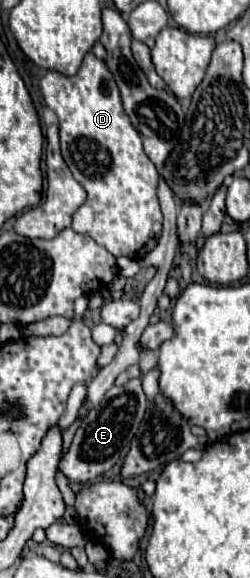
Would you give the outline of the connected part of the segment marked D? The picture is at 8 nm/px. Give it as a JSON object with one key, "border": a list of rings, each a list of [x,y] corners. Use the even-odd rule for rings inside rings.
{"border":[[[88,51],[82,61],[82,67],[78,69],[74,77],[66,77],[58,71],[48,71],[40,79],[40,91],[44,95],[46,105],[58,115],[62,157],[68,169],[72,171],[74,179],[88,193],[84,205],[78,207],[76,213],[72,215],[72,229],[92,237],[98,245],[102,245],[114,257],[124,255],[124,257],[140,261],[150,249],[154,249],[162,231],[162,211],[160,211],[158,195],[156,195],[158,171],[154,163],[146,157],[142,149],[142,139],[124,113],[120,93],[112,73],[108,71],[104,61],[100,61],[92,51]]]}

